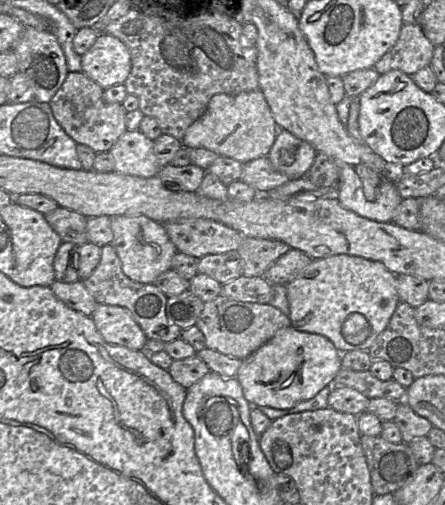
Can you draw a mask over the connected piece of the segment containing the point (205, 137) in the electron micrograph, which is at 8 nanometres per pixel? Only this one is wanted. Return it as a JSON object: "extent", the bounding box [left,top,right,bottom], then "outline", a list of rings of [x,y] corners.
{"extent":[181,89,278,164],"outline":[[[260,89],[238,94],[215,94],[206,111],[186,130],[181,142],[186,148],[206,148],[242,164],[267,156],[274,143],[278,126]]]}

